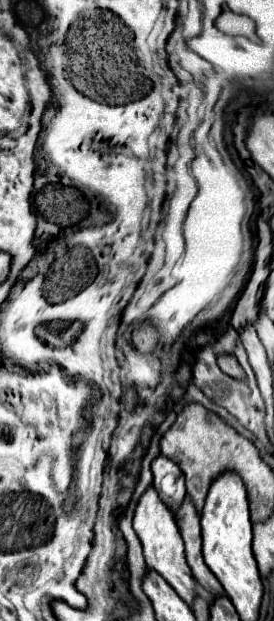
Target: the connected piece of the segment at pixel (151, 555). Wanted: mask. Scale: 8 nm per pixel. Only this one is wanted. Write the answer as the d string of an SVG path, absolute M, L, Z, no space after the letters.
M148 487L142 497L138 499L138 505L134 509L134 519L132 519L132 527L142 543L144 549L144 557L146 557L146 565L154 571L158 571L160 575L164 575L164 579L168 579L168 583L178 591L178 595L192 605L194 597L196 597L196 583L194 577L190 573L190 567L184 559L184 541L180 539L180 533L176 531L176 521L174 515L170 513L170 509L162 503L162 499L158 497L154 487Z

